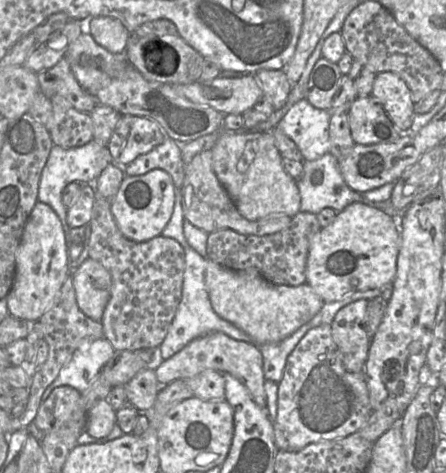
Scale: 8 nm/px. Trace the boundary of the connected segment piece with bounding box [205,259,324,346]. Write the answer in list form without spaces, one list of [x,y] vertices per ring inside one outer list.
[[[210,259],[205,271],[205,285],[216,314],[245,332],[257,346],[284,340],[309,322],[324,305],[321,297],[307,283],[298,286],[274,284],[264,279],[256,269],[227,269]]]

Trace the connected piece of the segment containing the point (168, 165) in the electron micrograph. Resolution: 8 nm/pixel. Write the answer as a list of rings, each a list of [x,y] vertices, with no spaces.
[[[166,139],[150,152],[138,156],[125,167],[126,176],[144,175],[154,169],[166,171],[172,178],[176,189],[181,189],[185,178],[186,165],[182,160],[179,143]]]

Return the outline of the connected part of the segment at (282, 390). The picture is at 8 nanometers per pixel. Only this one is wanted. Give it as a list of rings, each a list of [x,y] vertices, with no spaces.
[[[331,324],[309,329],[288,356],[279,382],[277,416],[273,422],[277,450],[299,451],[311,443],[348,436],[359,431],[368,422],[372,412],[365,375],[344,368],[341,353],[332,337]]]

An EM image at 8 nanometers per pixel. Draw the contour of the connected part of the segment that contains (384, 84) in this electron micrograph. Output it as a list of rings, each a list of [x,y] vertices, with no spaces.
[[[390,71],[377,73],[371,95],[383,106],[398,131],[411,127],[415,103],[408,86],[397,74]]]

